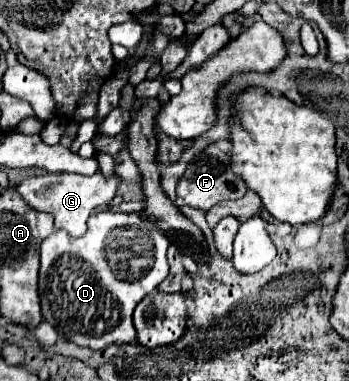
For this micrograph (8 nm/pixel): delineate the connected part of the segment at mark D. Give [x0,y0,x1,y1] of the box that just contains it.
[39,211,169,349]

